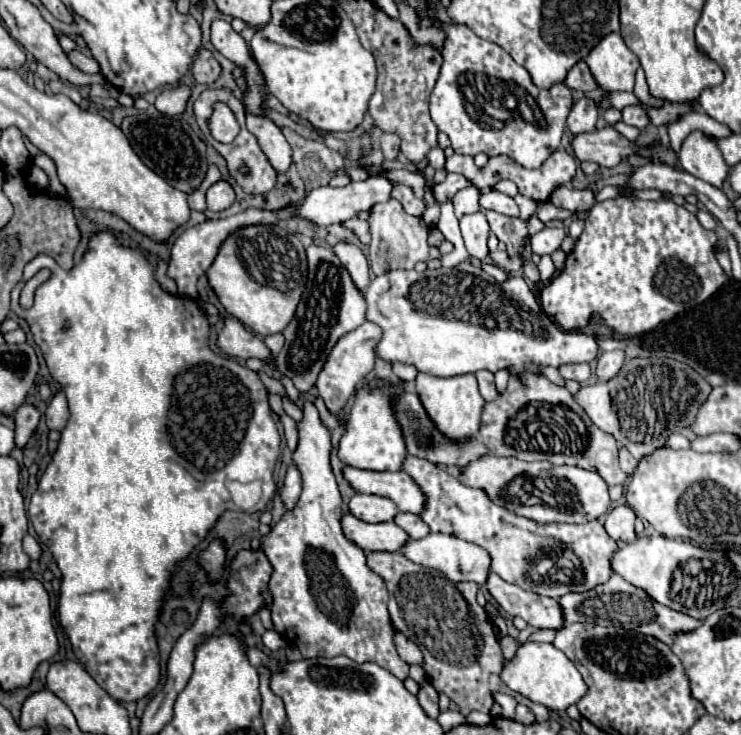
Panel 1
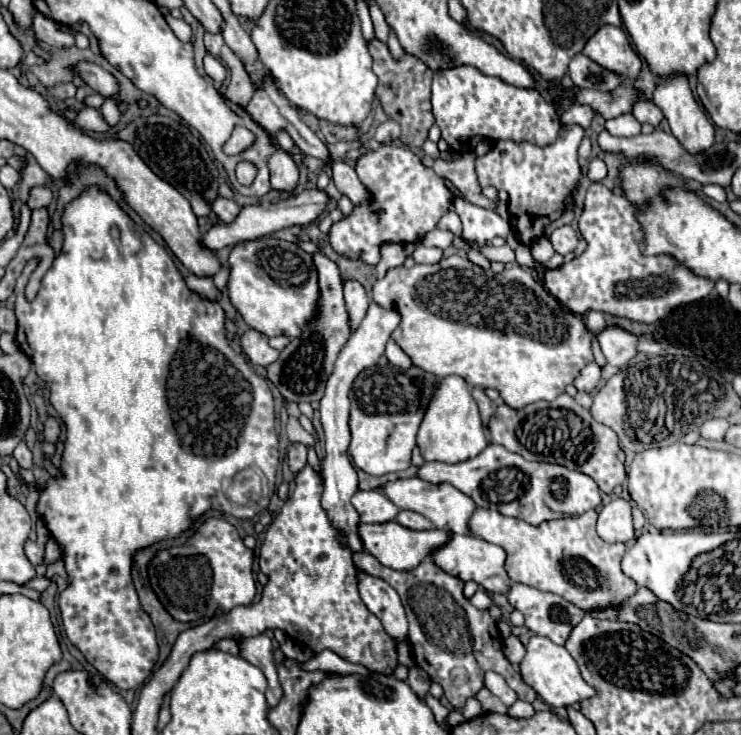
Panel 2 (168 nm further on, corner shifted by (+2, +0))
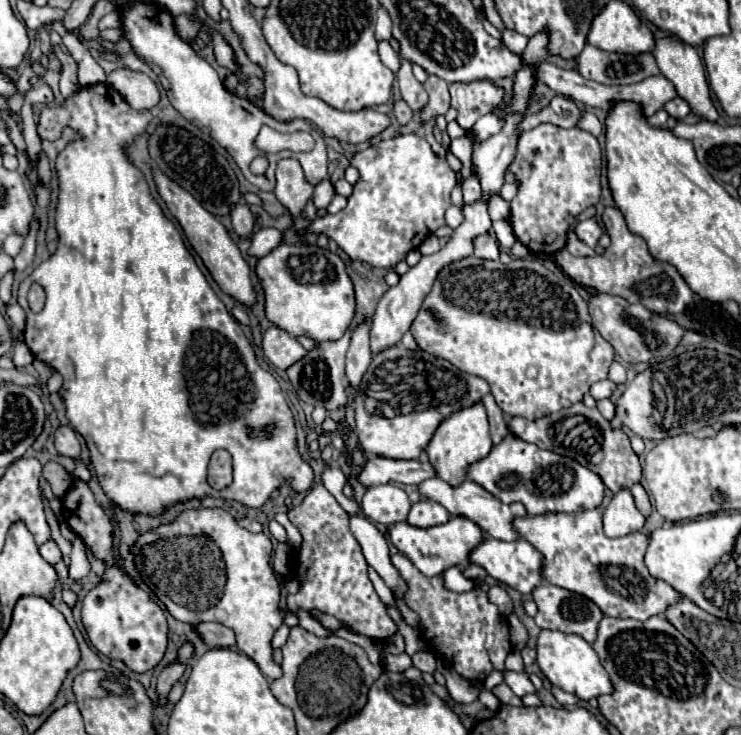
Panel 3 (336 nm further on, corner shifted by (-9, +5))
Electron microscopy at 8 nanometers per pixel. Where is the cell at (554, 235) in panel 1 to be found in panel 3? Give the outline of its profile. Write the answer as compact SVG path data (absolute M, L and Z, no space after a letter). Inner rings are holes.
M591 218L591 220L583 220L577 224L575 234L581 242L585 242L589 248L595 248L599 236L601 236L601 226Z

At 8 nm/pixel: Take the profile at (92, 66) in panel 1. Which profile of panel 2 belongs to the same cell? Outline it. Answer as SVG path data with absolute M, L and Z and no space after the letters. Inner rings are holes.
M34 15L32 31L34 31L36 39L42 41L44 45L48 45L48 47L62 49L62 47L72 47L72 45L74 45L74 37L72 37L70 33L58 31L58 29L56 29L56 21L52 21L50 17Z

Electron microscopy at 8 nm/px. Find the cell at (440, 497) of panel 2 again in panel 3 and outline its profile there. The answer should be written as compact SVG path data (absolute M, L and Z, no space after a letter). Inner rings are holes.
M429 478L429 480L419 484L419 494L429 498L429 500L433 500L433 502L437 502L437 504L441 504L441 506L445 506L451 516L465 516L465 518L469 518L483 532L487 532L489 536L493 536L497 540L515 540L515 538L519 538L515 534L515 530L511 528L511 520L515 516L525 516L527 514L523 504L509 504L507 506L501 500L495 500L495 496L491 496L485 488L481 488L479 484L475 484L471 480L465 480L459 486L451 486L445 480L441 480L441 478Z

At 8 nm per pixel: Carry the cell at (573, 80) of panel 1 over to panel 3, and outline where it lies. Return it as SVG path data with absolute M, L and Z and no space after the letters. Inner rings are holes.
M585 44L579 56L579 72L583 78L595 80L605 86L615 84L635 84L649 76L657 76L659 68L653 54L615 54L603 52L591 44Z

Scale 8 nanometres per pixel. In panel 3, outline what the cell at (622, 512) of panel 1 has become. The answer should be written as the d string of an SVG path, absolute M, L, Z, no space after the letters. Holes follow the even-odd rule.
M629 490L617 492L603 514L603 530L609 538L619 538L639 532L645 526L645 516L637 510Z

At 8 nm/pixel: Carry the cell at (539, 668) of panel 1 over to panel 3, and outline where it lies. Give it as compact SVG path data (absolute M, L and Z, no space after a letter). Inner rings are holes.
M541 630L537 638L537 666L553 686L577 694L581 700L591 700L601 694L613 692L611 680L603 670L595 650L581 636L563 634L559 630Z

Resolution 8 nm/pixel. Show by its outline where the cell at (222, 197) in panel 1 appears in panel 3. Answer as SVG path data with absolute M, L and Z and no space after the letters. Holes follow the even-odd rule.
M243 202L235 204L233 210L231 210L231 218L233 218L233 228L239 236L249 236L251 234L255 218L253 218L253 212L249 210L247 204L243 204Z

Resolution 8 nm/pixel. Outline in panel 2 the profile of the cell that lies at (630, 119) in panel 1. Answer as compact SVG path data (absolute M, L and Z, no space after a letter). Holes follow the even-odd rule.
M638 101L634 105L632 115L640 121L640 123L652 123L654 127L660 125L660 121L664 119L664 113L652 103L652 101Z

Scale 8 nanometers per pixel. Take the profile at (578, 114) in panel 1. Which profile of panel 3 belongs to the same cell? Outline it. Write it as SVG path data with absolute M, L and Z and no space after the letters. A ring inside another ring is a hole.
M539 124L523 132L517 140L517 152L507 168L519 180L519 192L511 200L511 226L531 252L555 254L565 246L567 228L587 206L597 204L601 196L601 148L593 134L581 128L559 128Z

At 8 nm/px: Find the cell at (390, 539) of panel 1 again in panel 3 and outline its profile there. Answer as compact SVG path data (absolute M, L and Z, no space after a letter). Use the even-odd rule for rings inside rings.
M463 516L449 518L447 524L431 528L417 528L407 522L397 522L387 528L387 534L393 546L425 576L437 576L451 566L465 566L471 548L475 548L475 544L483 540L483 530Z

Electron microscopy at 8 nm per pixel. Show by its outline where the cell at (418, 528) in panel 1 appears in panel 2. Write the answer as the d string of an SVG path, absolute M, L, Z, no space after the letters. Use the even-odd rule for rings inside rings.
M400 511L394 521L400 523L402 527L408 527L408 529L432 529L432 523L416 511Z

